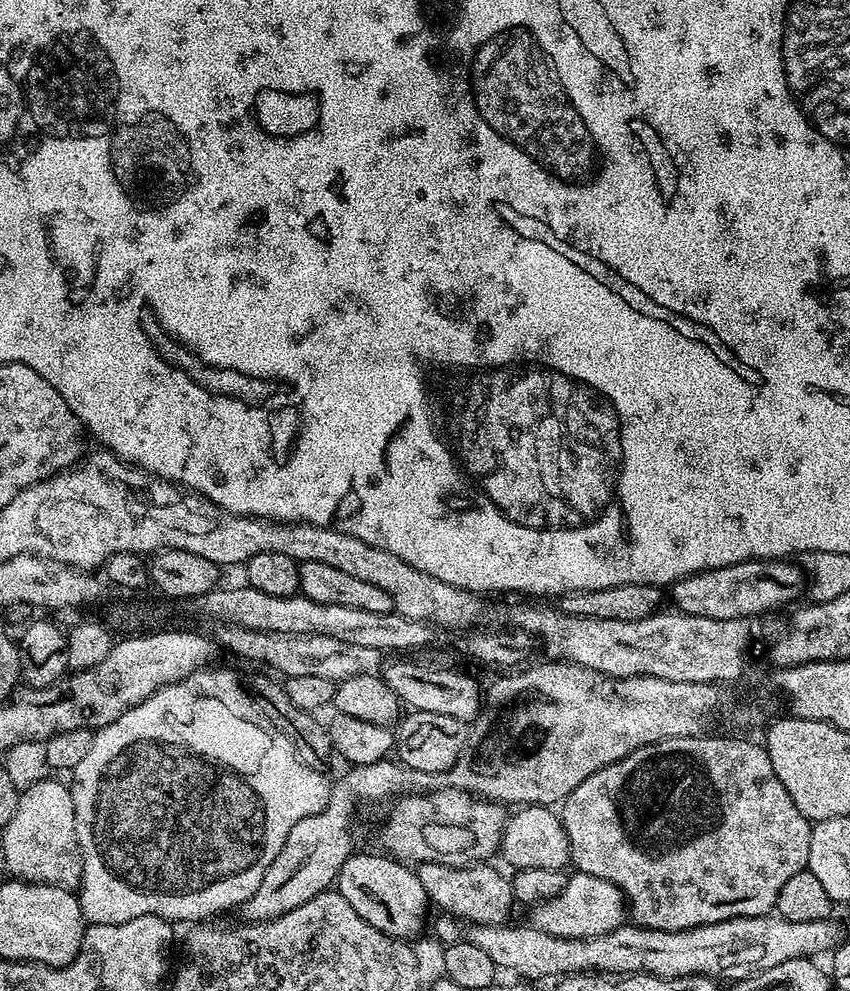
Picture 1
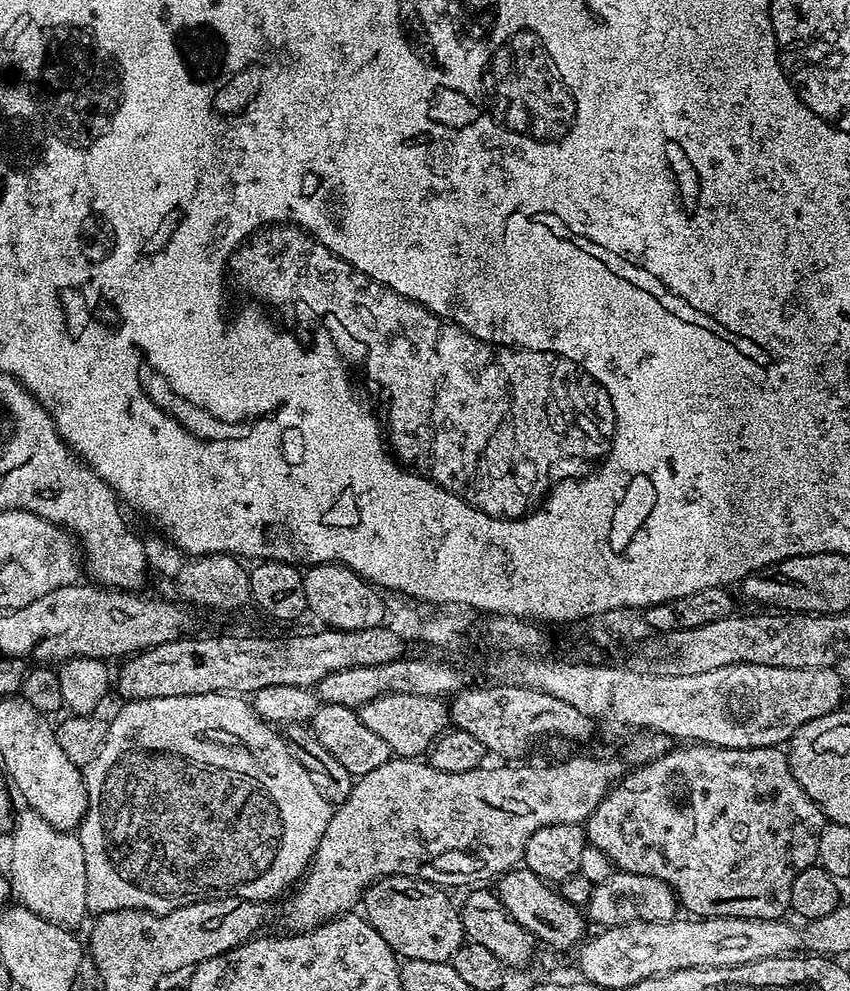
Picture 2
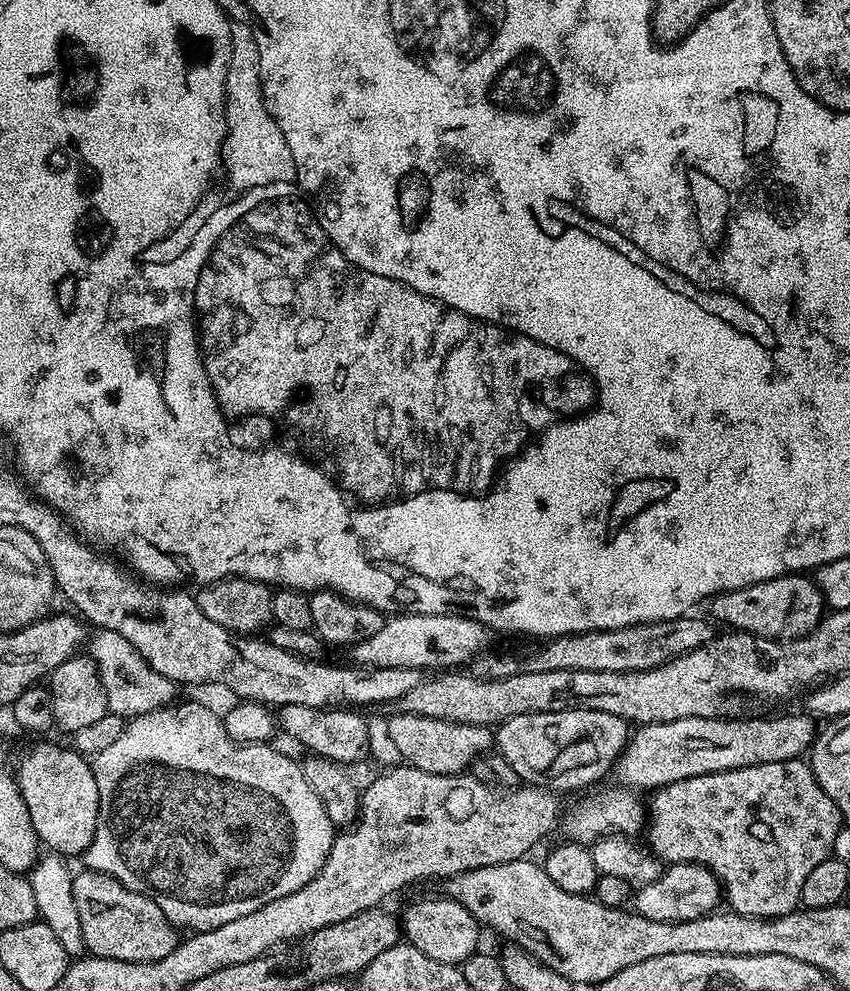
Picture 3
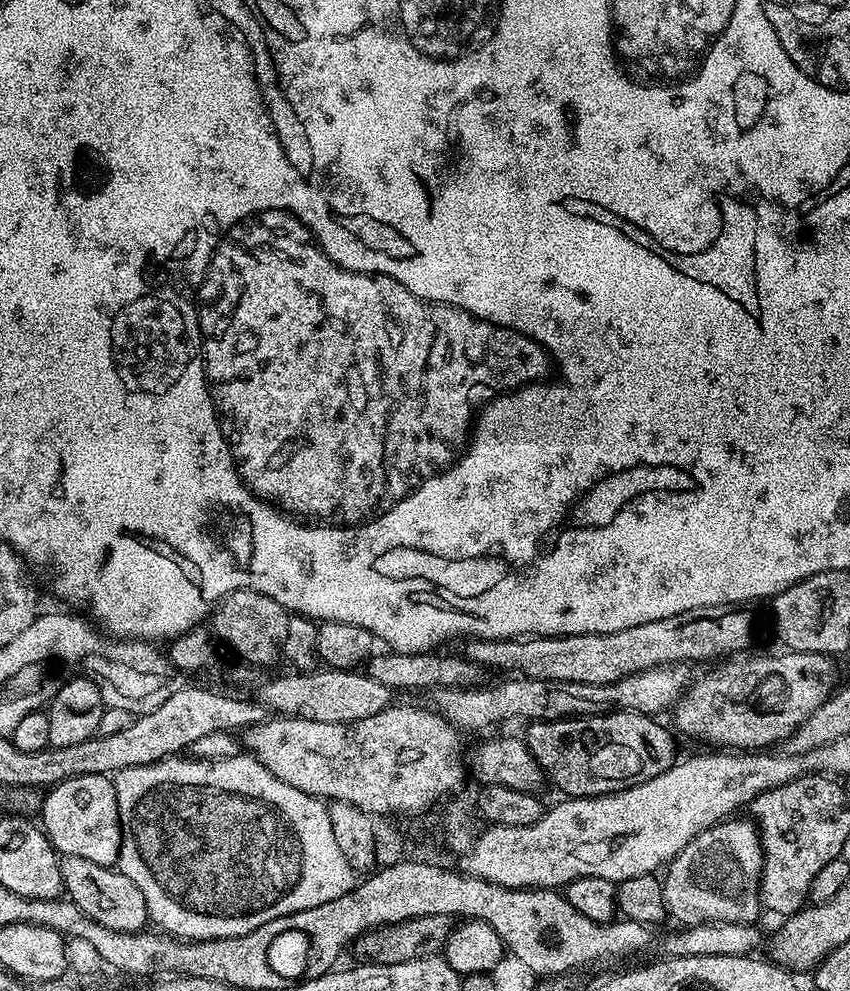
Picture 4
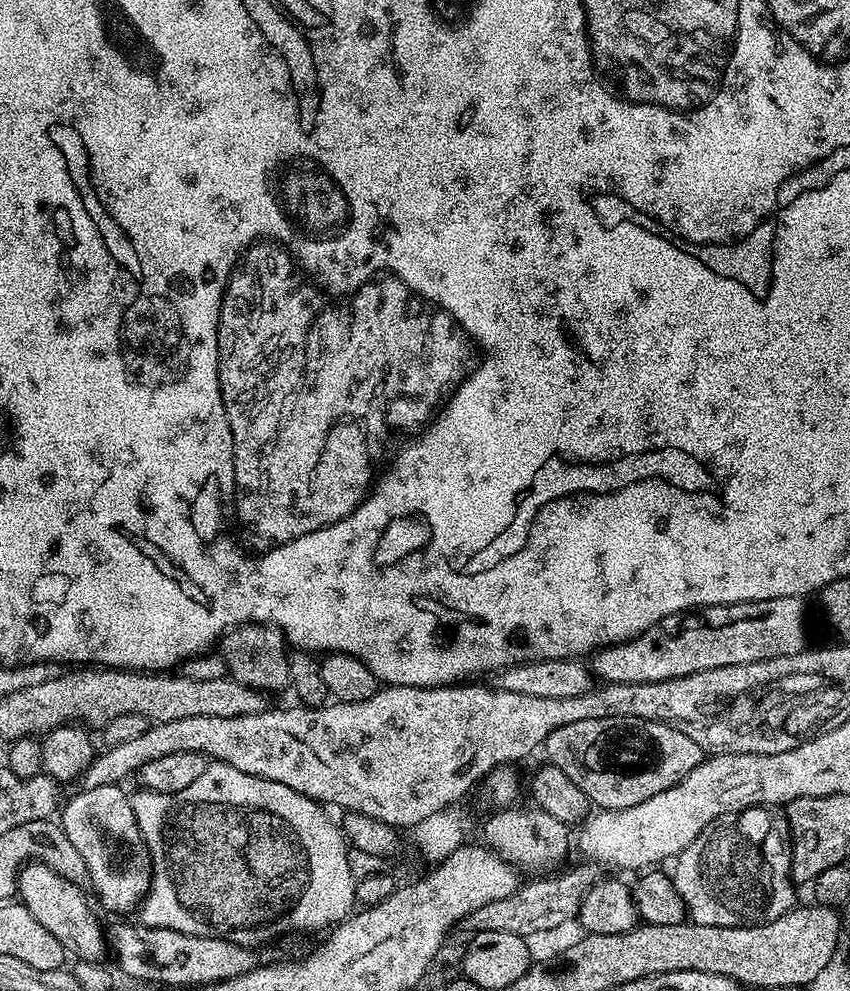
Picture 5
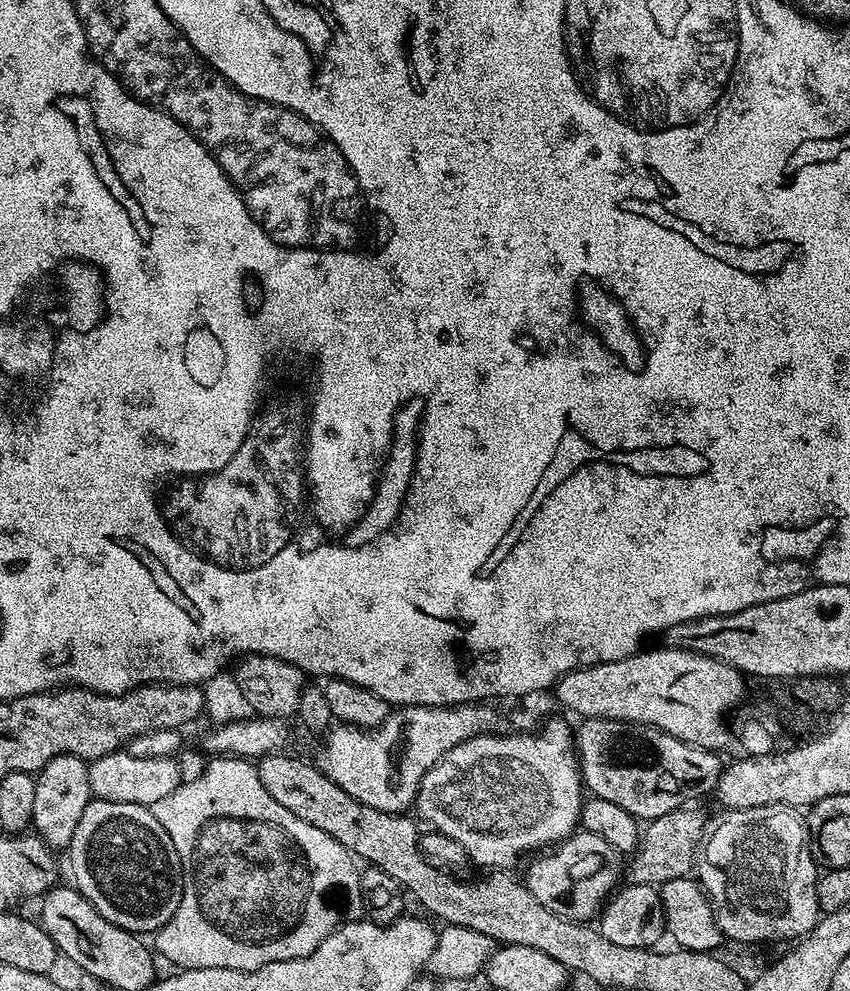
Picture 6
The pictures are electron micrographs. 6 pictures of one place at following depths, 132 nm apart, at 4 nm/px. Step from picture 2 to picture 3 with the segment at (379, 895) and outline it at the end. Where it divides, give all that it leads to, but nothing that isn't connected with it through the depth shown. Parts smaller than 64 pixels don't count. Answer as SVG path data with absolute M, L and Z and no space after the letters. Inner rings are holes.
M439 898L440 900L416 900L402 915L402 936L409 944L413 944L426 958L434 958L434 962L463 965L478 949L480 944L481 925L457 900Z

